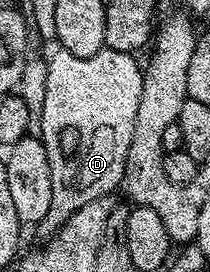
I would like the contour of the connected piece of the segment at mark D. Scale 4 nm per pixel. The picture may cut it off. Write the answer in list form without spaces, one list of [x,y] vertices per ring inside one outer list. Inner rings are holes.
[[[105,48],[85,58],[62,49],[57,49],[55,53],[48,62],[42,110],[38,112],[38,134],[46,148],[52,181],[50,208],[34,228],[42,240],[57,234],[62,224],[66,224],[66,220],[78,212],[78,208],[90,204],[90,200],[109,197],[113,193],[111,190],[123,183],[126,152],[130,148],[130,136],[134,136],[135,117],[144,80],[141,63],[136,63],[137,59],[126,52]]]

